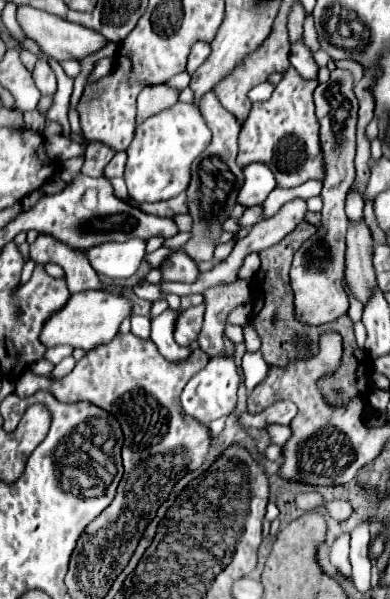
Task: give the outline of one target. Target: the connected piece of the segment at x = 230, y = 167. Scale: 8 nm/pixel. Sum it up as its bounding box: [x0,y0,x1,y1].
[183,94,243,262]

